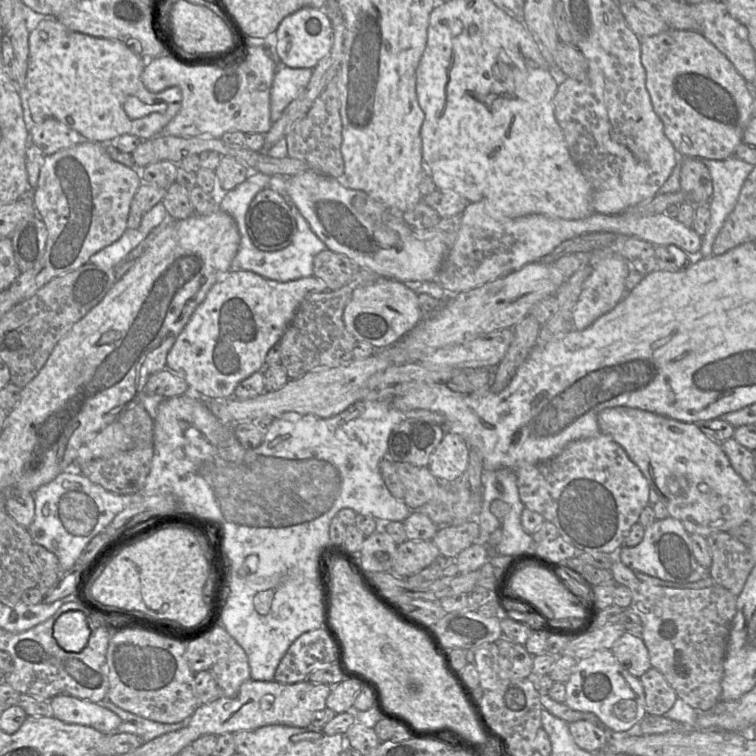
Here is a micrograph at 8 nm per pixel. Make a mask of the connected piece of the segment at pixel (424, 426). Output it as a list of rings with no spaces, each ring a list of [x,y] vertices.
[[[406,419],[392,430],[387,457],[393,462],[428,466],[444,435],[444,426],[421,419]]]

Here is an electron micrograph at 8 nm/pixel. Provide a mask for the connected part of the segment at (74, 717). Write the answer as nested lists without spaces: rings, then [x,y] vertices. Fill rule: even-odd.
[[[57,695],[50,699],[50,705],[53,717],[66,723],[93,727],[104,735],[116,732],[121,723],[109,709],[73,696]]]

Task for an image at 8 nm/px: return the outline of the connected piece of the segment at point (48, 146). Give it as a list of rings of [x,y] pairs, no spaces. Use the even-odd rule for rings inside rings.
[[[55,119],[35,123],[29,130],[29,144],[37,146],[45,156],[85,141],[80,133]]]

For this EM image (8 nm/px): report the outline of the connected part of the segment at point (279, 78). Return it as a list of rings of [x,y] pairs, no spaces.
[[[278,65],[270,90],[270,120],[277,121],[284,109],[307,86],[313,69]]]

